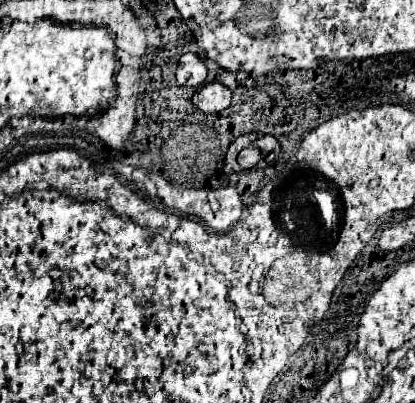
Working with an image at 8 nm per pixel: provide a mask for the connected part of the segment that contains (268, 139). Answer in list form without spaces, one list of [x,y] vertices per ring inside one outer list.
[[[259,136],[257,146],[259,146],[259,148],[261,148],[265,154],[267,154],[267,152],[271,152],[272,150],[274,150],[276,153],[280,153],[281,151],[279,143],[275,138],[273,138],[273,136],[263,136],[263,138]]]

